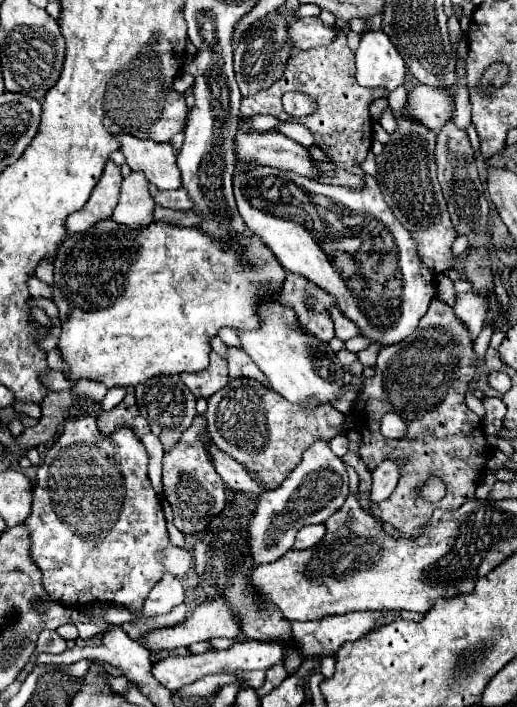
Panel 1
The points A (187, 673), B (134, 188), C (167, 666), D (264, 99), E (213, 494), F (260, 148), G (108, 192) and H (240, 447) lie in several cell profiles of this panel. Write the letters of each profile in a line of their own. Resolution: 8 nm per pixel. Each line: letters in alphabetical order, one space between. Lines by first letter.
A C
B
D
E
F
G
H

